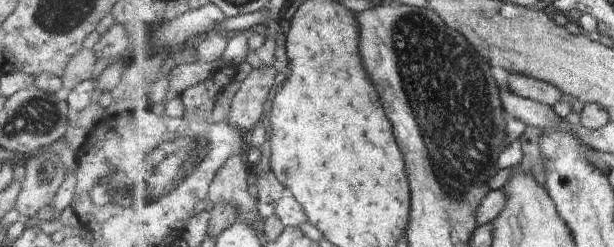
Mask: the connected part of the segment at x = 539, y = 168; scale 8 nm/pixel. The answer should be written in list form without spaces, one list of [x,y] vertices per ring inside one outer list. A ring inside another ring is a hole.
[[[528,125],[522,138],[524,159],[521,163],[522,169],[526,172],[532,172],[536,180],[542,185],[546,185],[548,180],[547,156],[544,154],[541,145],[544,132],[543,128]]]

